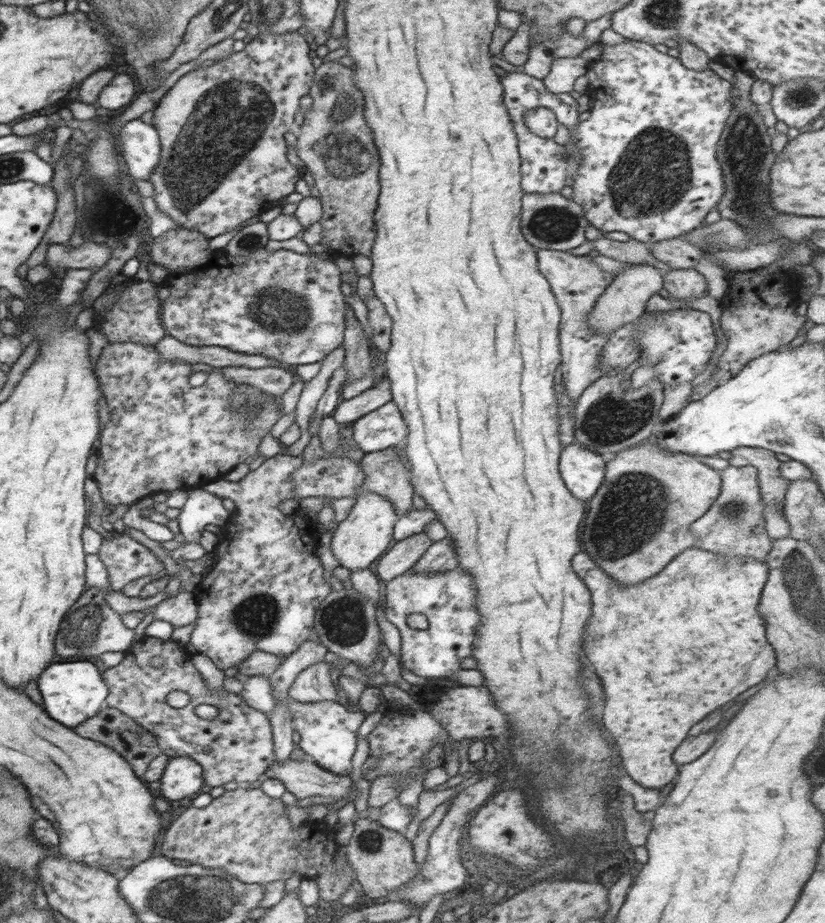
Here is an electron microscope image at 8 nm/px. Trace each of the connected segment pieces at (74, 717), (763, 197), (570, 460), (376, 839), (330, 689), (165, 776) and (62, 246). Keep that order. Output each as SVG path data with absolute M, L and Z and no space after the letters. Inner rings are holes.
M60 662L48 666L38 680L38 690L42 692L44 708L50 714L50 718L68 728L82 724L84 720L98 714L98 710L106 708L106 696L109 694L102 674L92 662Z
M741 71L735 72L734 79L735 82L731 88L731 115L726 121L717 144L717 159L720 161L724 182L726 182L726 196L720 199L716 209L723 219L732 220L752 231L754 245L784 239L794 246L796 242L781 236L779 230L771 226L778 212L770 206L770 196L768 196L770 172L768 170L776 162L776 156L772 152L772 136L768 134L768 127L764 125L762 117L757 114L757 109L760 112L762 106L750 100L751 87L755 79Z
M576 442L562 449L559 471L568 491L588 502L604 483L607 462L602 455Z
M376 816L358 818L354 823L354 832L345 845L345 856L366 897L382 900L408 880L418 878L420 870L414 861L412 843L406 837L381 825Z
M320 661L308 665L308 668L298 673L287 693L296 702L334 702L336 694L340 694L332 683L335 675L328 662Z
M172 756L160 777L157 793L167 800L182 800L194 796L204 784L203 768L195 760Z
M90 241L78 247L72 247L70 242L58 243L47 248L44 264L48 268L90 269L94 273L109 261L112 251L109 245Z

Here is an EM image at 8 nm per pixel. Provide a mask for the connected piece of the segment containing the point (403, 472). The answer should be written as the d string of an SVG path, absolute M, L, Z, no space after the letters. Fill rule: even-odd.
M396 448L366 453L361 462L365 477L360 492L374 492L390 499L399 516L412 509L414 490L411 478Z

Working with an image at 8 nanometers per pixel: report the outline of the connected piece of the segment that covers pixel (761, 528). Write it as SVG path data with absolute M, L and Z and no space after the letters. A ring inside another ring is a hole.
M729 466L720 471L722 490L712 506L690 526L697 537L694 546L720 559L748 558L762 560L770 553L771 540L765 529L765 517L757 470L753 466Z

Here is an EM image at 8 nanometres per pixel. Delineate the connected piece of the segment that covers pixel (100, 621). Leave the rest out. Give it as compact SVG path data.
M97 586L86 588L82 596L64 615L56 638L56 654L60 656L99 656L104 652L127 652L134 642L134 629L128 628Z

